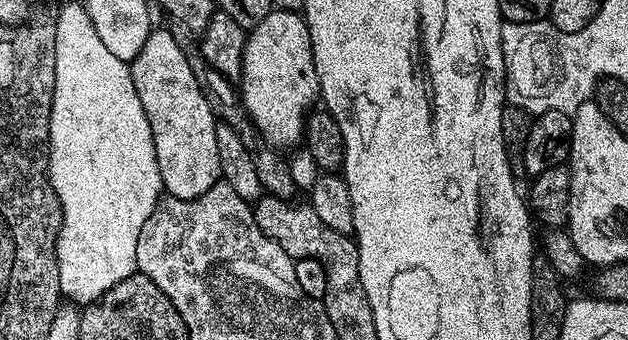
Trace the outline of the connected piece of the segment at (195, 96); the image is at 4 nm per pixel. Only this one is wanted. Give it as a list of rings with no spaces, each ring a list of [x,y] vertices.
[[[150,29],[147,44],[128,67],[133,77],[133,93],[139,96],[141,110],[147,112],[149,141],[155,144],[159,176],[164,193],[179,200],[195,200],[215,183],[222,181],[219,147],[215,141],[218,119],[183,56],[172,29]]]

